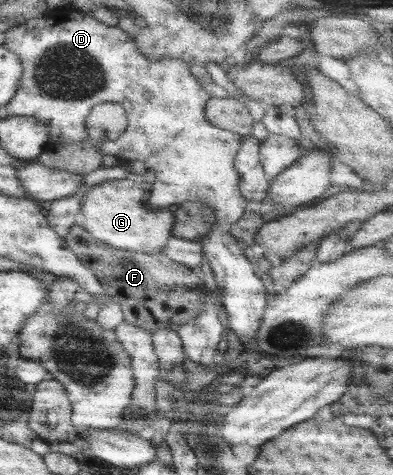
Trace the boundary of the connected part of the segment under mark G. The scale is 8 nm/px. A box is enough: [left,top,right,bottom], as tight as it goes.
[78,177,174,254]

